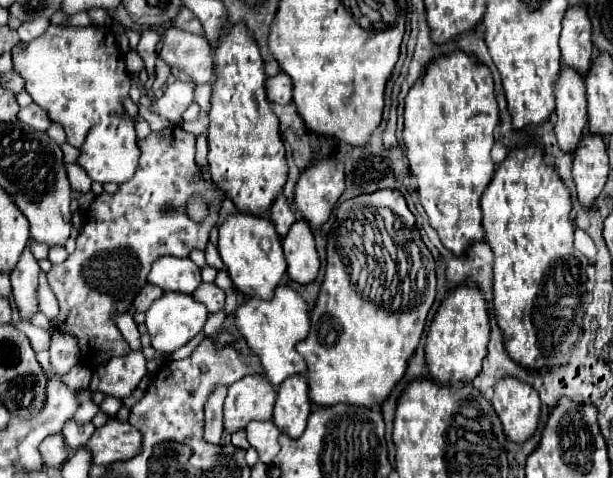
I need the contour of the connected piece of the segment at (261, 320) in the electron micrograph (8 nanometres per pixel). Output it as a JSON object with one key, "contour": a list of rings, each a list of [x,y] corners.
{"contour":[[[280,284],[270,300],[244,300],[234,310],[234,334],[246,340],[250,350],[260,358],[264,366],[264,376],[280,386],[286,378],[306,372],[304,358],[294,352],[294,344],[304,340],[308,334],[308,304],[302,296],[286,284]]]}

